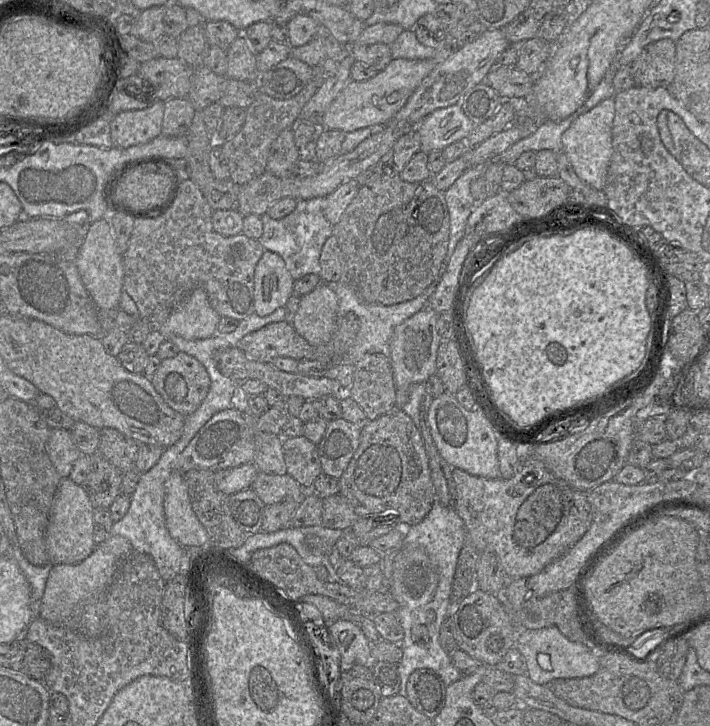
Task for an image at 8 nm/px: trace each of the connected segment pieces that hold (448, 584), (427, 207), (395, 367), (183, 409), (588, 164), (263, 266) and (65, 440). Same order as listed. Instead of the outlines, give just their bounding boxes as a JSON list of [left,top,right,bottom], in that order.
[[387,500,466,697],[333,174,450,306],[389,307,441,408],[150,352,211,417],[562,98,615,191],[254,250,293,317],[46,428,82,477]]

